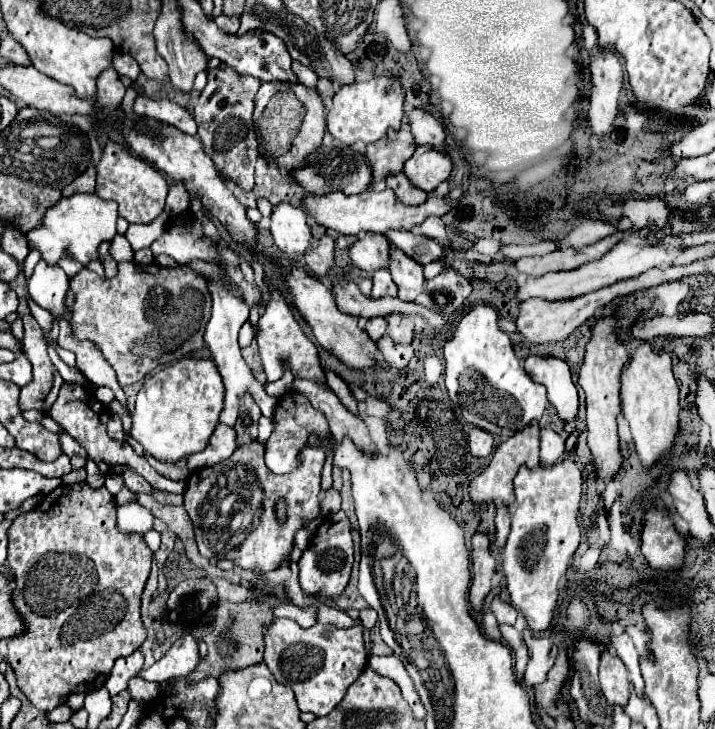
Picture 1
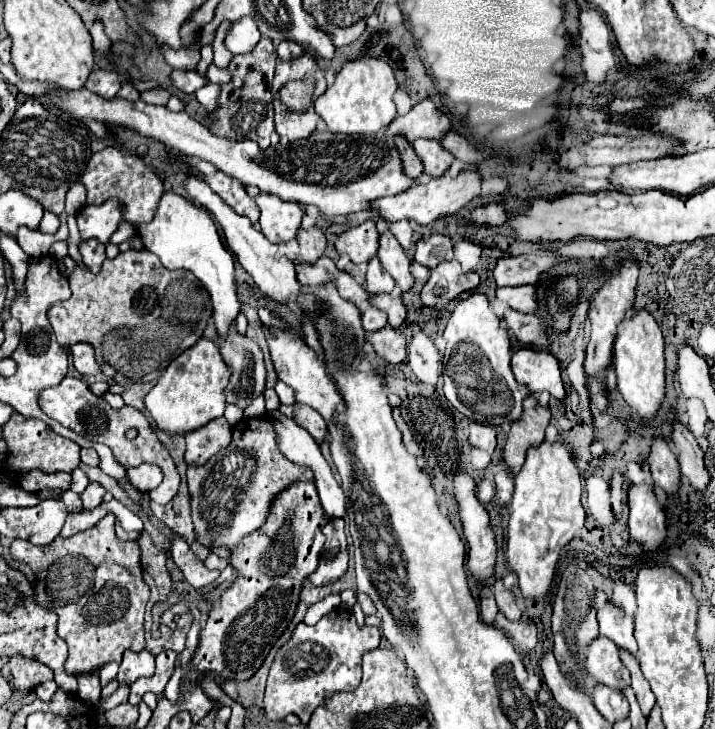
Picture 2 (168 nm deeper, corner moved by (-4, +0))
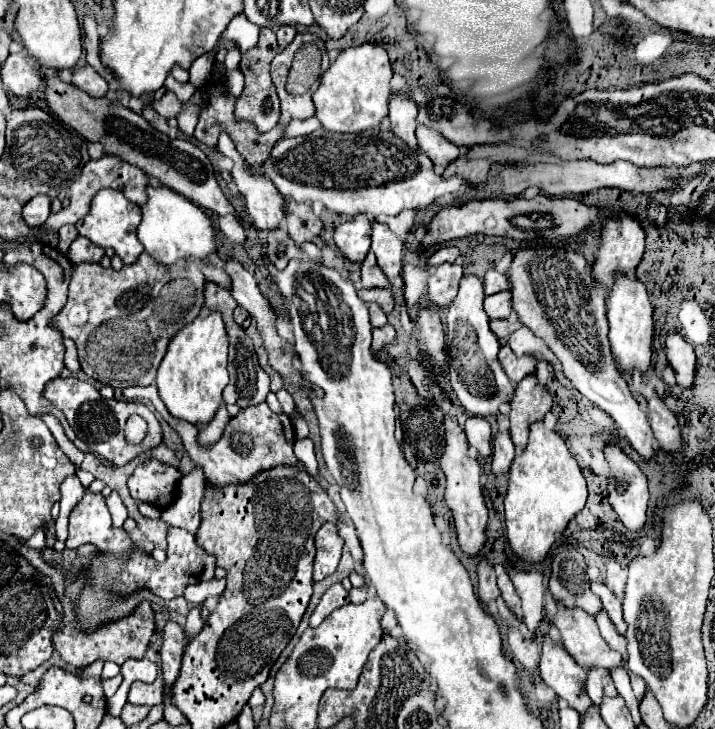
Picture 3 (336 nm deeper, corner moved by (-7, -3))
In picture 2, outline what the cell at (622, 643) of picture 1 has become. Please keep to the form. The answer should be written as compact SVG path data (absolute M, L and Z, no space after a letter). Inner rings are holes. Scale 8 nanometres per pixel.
M605 603L603 607L597 609L597 621L603 637L609 637L621 649L637 655L637 641L633 637L633 619L627 617L623 609L619 609L613 603Z

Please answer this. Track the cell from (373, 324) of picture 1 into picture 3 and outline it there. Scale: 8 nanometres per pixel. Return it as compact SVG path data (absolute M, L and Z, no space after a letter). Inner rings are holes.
M370 304L368 310L370 310L370 324L372 324L374 328L380 328L380 326L384 326L384 324L388 322L384 310L382 310L378 304Z

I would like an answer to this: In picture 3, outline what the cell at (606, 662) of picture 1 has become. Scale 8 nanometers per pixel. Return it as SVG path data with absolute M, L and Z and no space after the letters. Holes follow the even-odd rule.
M556 602L556 614L550 624L560 632L568 654L584 668L602 666L606 670L622 666L622 656L600 636L596 620L580 608L566 608Z

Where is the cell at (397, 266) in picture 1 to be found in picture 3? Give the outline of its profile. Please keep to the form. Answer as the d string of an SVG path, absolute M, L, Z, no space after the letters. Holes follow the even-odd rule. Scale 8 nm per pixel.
M382 222L372 224L372 250L386 276L402 272L402 240Z

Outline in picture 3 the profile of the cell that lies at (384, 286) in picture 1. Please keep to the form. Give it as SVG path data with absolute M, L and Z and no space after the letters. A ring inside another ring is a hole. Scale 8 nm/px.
M368 252L368 256L362 262L362 286L364 288L390 288L388 278L376 264L374 252Z

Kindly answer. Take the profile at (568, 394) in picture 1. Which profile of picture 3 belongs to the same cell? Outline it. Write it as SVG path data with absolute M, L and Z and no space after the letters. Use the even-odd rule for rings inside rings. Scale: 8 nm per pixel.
M502 344L500 348L500 366L504 368L506 376L510 378L512 384L518 384L524 376L536 370L536 358L532 356L514 356L508 344Z

